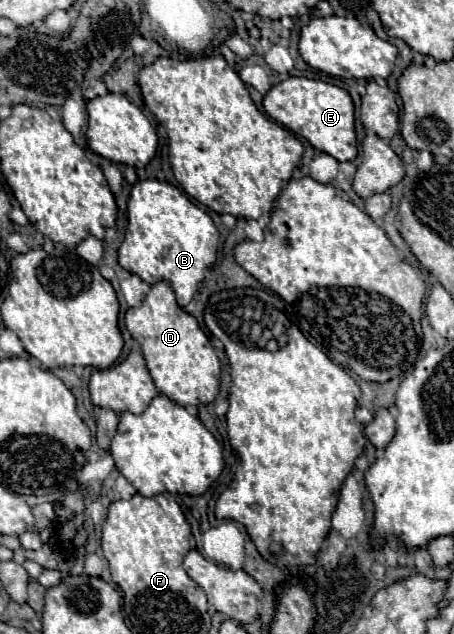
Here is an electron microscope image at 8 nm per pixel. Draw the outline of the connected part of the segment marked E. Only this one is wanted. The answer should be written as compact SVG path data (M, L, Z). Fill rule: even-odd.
M291 76L275 84L263 98L265 112L279 124L283 124L293 134L305 138L317 150L333 156L339 162L355 160L357 138L355 138L355 108L347 90L327 84L321 80Z

